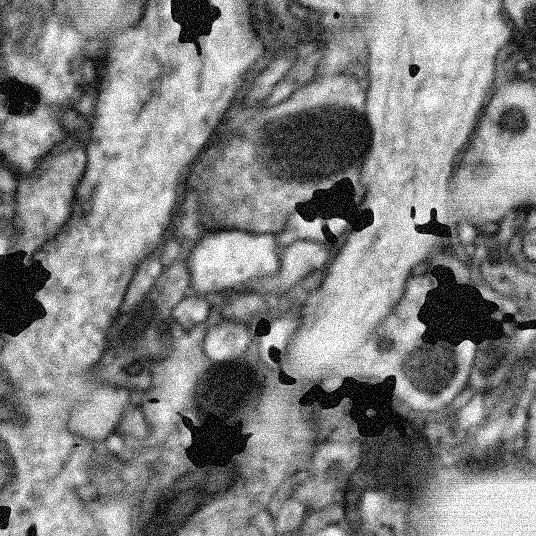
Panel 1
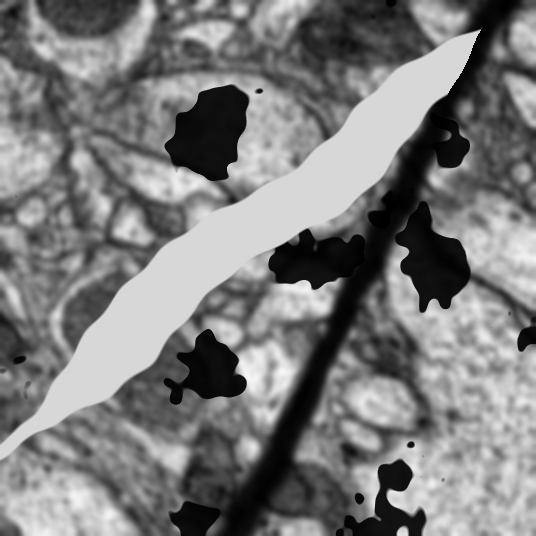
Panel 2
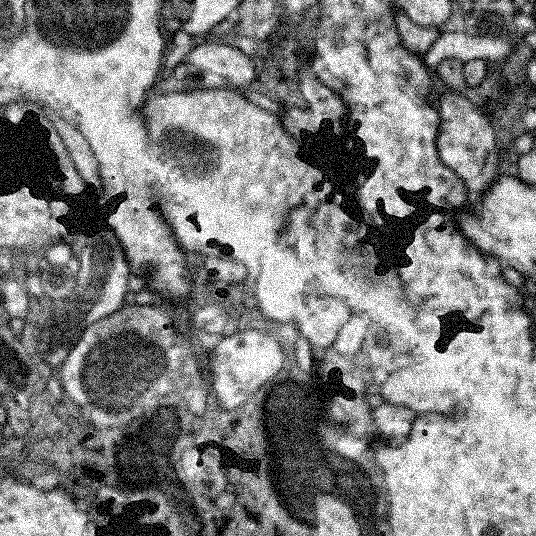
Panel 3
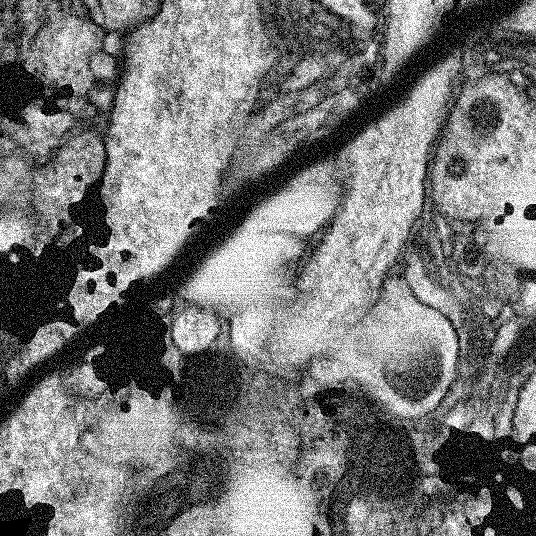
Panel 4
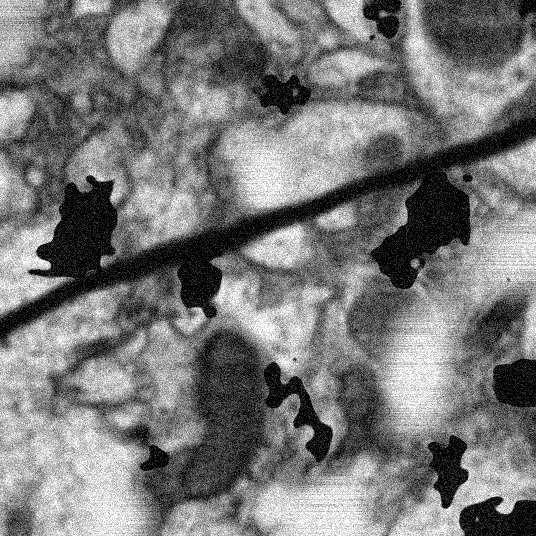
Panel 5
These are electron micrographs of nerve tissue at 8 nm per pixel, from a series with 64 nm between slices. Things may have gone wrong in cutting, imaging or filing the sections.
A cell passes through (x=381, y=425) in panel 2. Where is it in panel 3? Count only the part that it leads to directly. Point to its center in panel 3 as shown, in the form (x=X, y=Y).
(x=424, y=387)

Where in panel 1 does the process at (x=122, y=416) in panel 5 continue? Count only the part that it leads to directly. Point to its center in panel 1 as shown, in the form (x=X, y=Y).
(x=131, y=421)

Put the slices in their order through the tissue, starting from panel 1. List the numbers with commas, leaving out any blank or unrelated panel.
1, 4, 3, 5, 2

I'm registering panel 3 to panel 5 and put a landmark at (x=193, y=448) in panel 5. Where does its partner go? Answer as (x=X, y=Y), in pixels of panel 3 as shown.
(x=321, y=447)

